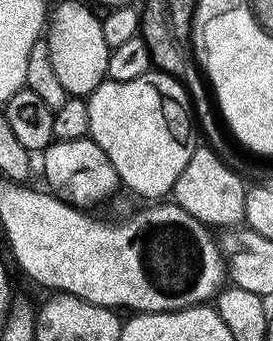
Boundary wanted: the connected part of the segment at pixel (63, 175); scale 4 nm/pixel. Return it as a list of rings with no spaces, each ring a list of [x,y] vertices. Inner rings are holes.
[[[89,136],[79,139],[54,140],[41,151],[43,158],[43,178],[47,181],[46,189],[60,198],[63,202],[71,203],[78,208],[91,208],[94,202],[99,202],[102,198],[107,198],[115,189],[120,189],[121,183],[113,164],[109,164],[109,156],[101,152],[101,148]]]

